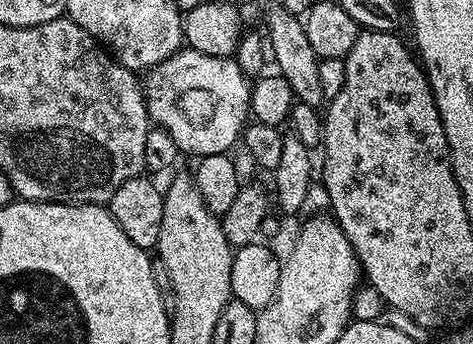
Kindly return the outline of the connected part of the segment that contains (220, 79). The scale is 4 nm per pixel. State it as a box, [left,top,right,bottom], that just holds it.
[143,48,252,155]

